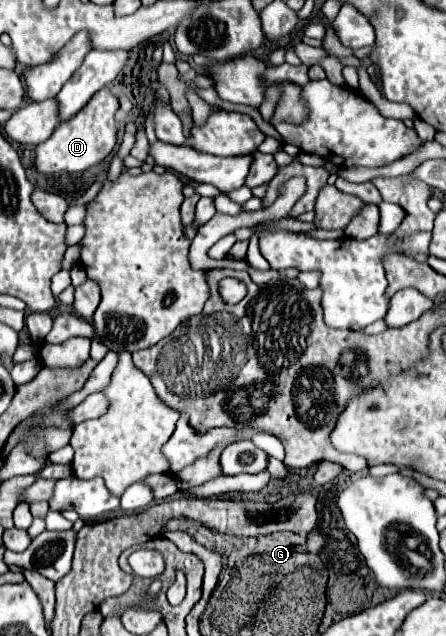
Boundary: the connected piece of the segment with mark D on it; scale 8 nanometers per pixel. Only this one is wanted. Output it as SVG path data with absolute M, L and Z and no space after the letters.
M102 88L96 96L82 108L68 124L60 124L54 134L36 146L34 168L38 174L60 174L60 172L84 172L90 166L100 164L116 144L116 120L114 114L118 110L118 98L108 90Z

